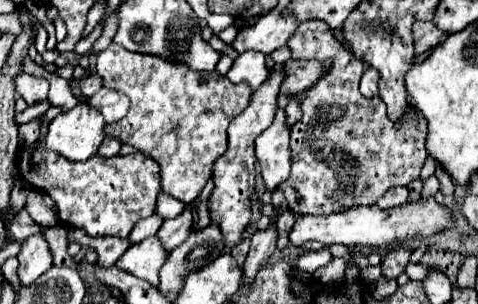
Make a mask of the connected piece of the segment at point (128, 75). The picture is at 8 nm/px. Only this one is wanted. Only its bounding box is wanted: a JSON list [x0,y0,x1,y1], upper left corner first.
[96,43,250,203]

